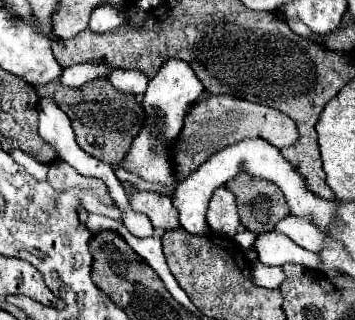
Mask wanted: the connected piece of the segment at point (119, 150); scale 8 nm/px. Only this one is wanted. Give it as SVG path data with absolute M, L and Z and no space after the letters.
M53 79L51 83L47 83L43 87L35 87L35 91L39 97L55 99L59 109L69 115L75 137L77 137L77 145L85 153L89 153L95 159L109 163L113 167L119 165L119 161L125 157L131 141L137 137L137 133L141 131L141 127L145 123L145 111L135 101L135 95L115 89L107 79L97 79L97 81L91 81L77 89L65 87L65 85L61 85L59 79Z

